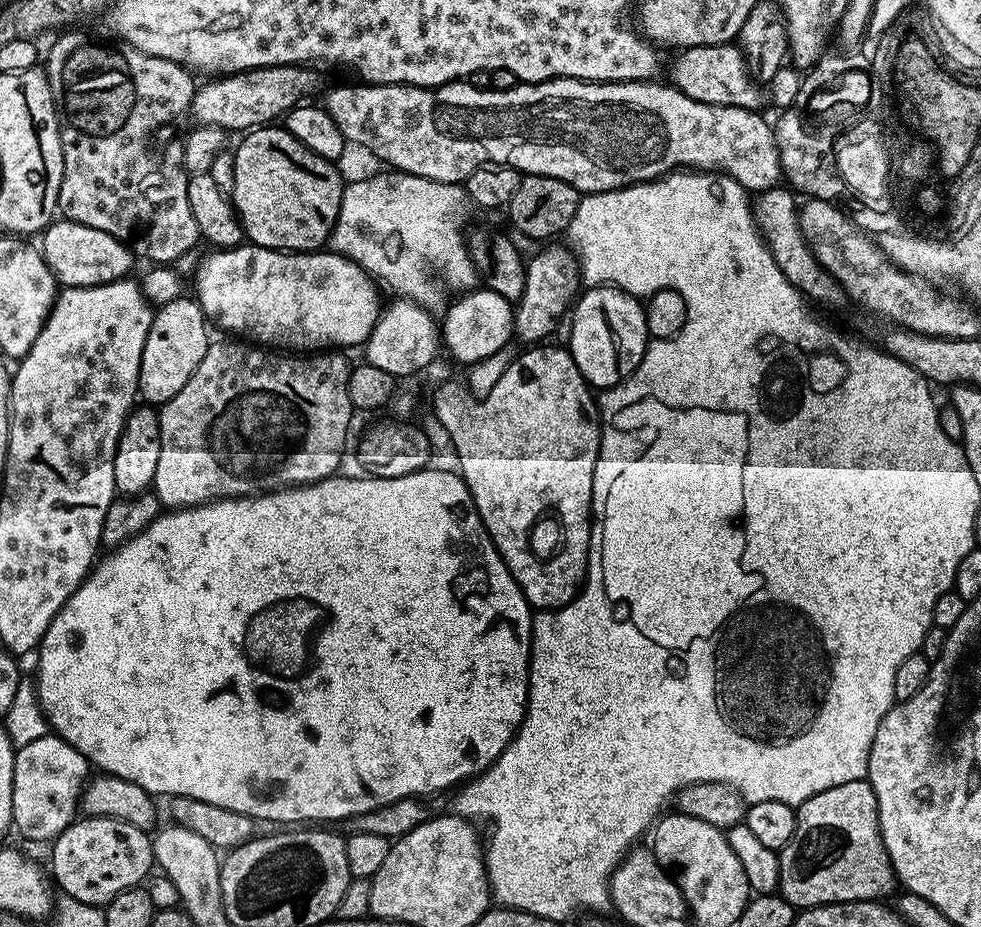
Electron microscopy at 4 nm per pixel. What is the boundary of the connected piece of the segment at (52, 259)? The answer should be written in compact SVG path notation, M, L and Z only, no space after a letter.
M53 219L39 237L38 247L44 261L50 266L57 285L64 288L102 286L125 279L132 268L134 253L127 243L121 242L102 230L82 226L73 220Z

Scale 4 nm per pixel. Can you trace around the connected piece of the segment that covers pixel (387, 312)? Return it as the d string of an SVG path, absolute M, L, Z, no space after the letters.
M403 298L393 299L393 304L383 309L380 320L374 326L368 339L362 345L363 359L370 366L378 366L378 370L386 370L386 374L403 378L428 368L436 360L436 351L441 351L442 336L438 324L432 321L433 313L423 304L415 300Z

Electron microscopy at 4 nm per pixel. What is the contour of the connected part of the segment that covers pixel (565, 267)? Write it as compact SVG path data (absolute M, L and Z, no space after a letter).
M544 246L540 253L537 251L535 255L529 259L525 270L525 288L522 290L520 300L514 304L516 309L516 331L514 333L515 339L525 340L525 345L536 346L555 333L559 320L573 307L574 301L577 299L578 291L576 287L581 287L582 281L580 279L580 266L576 262L575 256L567 247L548 248L552 246Z

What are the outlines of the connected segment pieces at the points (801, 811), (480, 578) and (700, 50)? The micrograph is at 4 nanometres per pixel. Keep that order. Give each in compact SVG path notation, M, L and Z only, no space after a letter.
M867 779L842 782L842 786L830 786L822 794L814 794L796 808L794 834L785 848L779 849L780 887L783 896L798 910L821 908L824 904L853 904L855 900L884 898L892 887L897 887L896 872L892 869L886 846L882 842L878 822L878 798Z
M429 466L429 467L426 467L426 468L423 468L423 469L422 469L422 470L418 470L418 471L417 471L417 472L415 472L415 473L414 473L414 474L402 474L402 478L378 478L378 477L377 477L377 476L369 476L369 475L367 475L367 474L359 474L359 475L360 475L360 476L352 476L352 477L348 477L348 476L344 476L344 475L345 475L345 474L337 474L337 475L334 475L334 476L327 476L327 478L326 478L326 479L324 479L324 480L319 480L319 481L318 481L318 482L314 482L314 483L313 483L313 484L306 484L306 485L303 485L303 486L297 486L297 487L294 487L294 488L279 488L279 490L278 490L278 491L277 491L277 492L261 492L261 493L260 493L260 495L259 495L259 496L238 496L238 497L235 497L235 498L225 498L225 499L222 499L222 500L212 500L212 501L210 501L210 503L209 503L209 504L196 504L196 505L195 505L195 506L194 506L194 507L193 507L193 508L178 508L178 509L175 509L175 510L168 510L168 511L165 511L165 512L164 512L164 513L163 513L163 514L161 514L161 515L159 515L159 516L157 516L157 518L156 518L156 520L155 520L155 521L154 521L154 522L150 522L150 526L146 526L146 530L142 530L142 531L141 531L141 532L139 532L139 533L138 533L138 535L136 535L136 536L135 536L135 537L134 537L134 538L130 538L130 539L129 539L129 540L128 540L128 541L127 541L127 542L126 542L126 543L125 543L125 544L121 544L121 545L120 545L120 547L119 547L119 548L113 548L113 549L111 549L111 551L109 551L109 552L108 552L108 553L107 553L107 555L108 555L108 557L106 557L106 558L105 558L105 560L104 560L104 561L102 561L102 560L103 560L103 559L101 559L101 560L100 560L100 561L99 561L99 563L97 563L97 564L96 564L96 565L95 565L95 567L93 567L93 569L92 569L92 571L91 571L91 572L89 572L89 573L88 573L88 575L87 575L87 576L85 576L85 577L84 577L84 580L83 580L83 582L82 582L82 583L81 583L81 584L80 584L80 585L79 585L79 586L78 586L78 590L74 590L74 594L73 594L73 595L72 595L72 596L71 596L71 597L70 597L70 599L68 599L68 601L66 601L66 602L65 602L65 603L64 603L64 605L63 605L63 606L62 606L62 610L58 610L58 614L57 614L57 615L56 615L56 617L55 617L55 618L54 618L54 622L50 622L50 626L49 626L49 627L48 627L48 629L47 629L47 630L46 630L46 634L45 634L45 635L44 635L44 636L43 636L43 637L42 637L42 638L41 638L41 639L40 639L40 646L39 646L39 649L38 649L38 657L39 657L39 656L40 656L40 665L38 665L38 666L37 666L37 668L36 668L36 674L35 674L35 673L34 673L34 681L35 681L35 686L36 686L36 694L37 694L37 698L38 698L38 700L39 700L39 701L40 701L40 706L41 706L41 710L42 710L42 711L43 711L43 712L44 712L44 716L45 716L45 718L46 718L46 720L47 720L47 723L48 723L48 726L49 726L49 729L51 729L51 731L52 731L52 732L53 732L53 733L55 733L55 735L57 735L57 736L60 736L60 737L62 737L62 738L63 738L63 739L64 739L64 740L65 740L65 741L66 741L66 742L70 742L70 746L74 746L74 750L78 750L78 751L79 751L79 752L80 752L80 753L82 753L82 754L83 754L83 756L85 756L85 758L87 758L87 760L88 760L88 762L89 762L89 765L91 765L91 767L92 767L92 768L93 768L93 769L96 769L96 770L99 770L99 771L100 771L100 772L101 772L101 773L104 773L104 774L107 774L107 775L110 775L110 776L117 776L117 777L118 777L118 778L126 778L126 782L134 782L134 783L135 783L135 784L137 784L137 785L138 785L138 786L142 786L142 790L146 790L146 791L147 791L147 792L151 792L151 793L152 793L152 795L153 795L153 797L156 797L156 798L161 798L161 797L160 797L160 796L164 796L164 797L163 797L163 798L171 798L171 797L173 797L173 796L185 796L185 797L186 797L186 798L199 798L199 800L200 800L200 801L202 801L202 802L210 802L210 806L226 806L226 810L238 810L238 814L246 814L246 815L247 815L247 816L251 816L251 817L252 817L252 819L253 819L253 820L255 820L255 821L257 821L257 822L263 822L263 820L273 820L273 822L274 822L274 823L276 823L276 824L280 824L280 825L276 825L276 826L304 826L304 825L307 825L307 824L304 824L304 823L306 823L306 822L307 822L307 820L341 820L341 822L347 822L347 821L349 821L349 820L351 820L351 819L352 819L352 817L353 817L353 816L361 816L361 815L362 815L362 814L366 814L366 813L367 813L367 812L369 812L369 811L370 811L370 810L378 810L378 809L379 809L379 808L385 808L385 807L386 807L386 806L390 806L390 805L391 805L391 804L393 804L393 803L394 803L394 802L398 802L398 801L399 801L399 800L405 800L405 799L406 799L406 798L410 798L410 797L411 797L411 796L419 796L419 797L423 797L423 796L424 796L424 795L425 795L425 794L428 794L428 793L424 793L424 792L444 792L444 791L446 791L446 790L447 790L447 788L452 788L452 787L453 787L453 788L452 788L452 789L455 789L455 788L456 788L456 787L457 787L457 786L460 786L460 785L463 785L463 784L464 784L464 783L465 783L465 782L467 782L467 781L469 781L469 780L471 780L471 779L473 779L473 778L475 778L475 777L477 777L477 776L479 776L479 775L480 775L480 773L482 773L482 772L485 772L485 770L487 770L487 769L488 769L488 768L491 768L491 767L492 767L492 764L493 764L493 763L494 763L494 762L495 762L495 760L497 760L497 759L498 759L498 758L499 758L499 756L500 756L500 755L502 755L502 754L503 754L503 753L504 753L504 751L505 751L505 750L506 750L506 746L507 746L507 745L508 745L508 744L509 744L509 743L510 743L510 741L512 741L512 738L513 738L513 736L515 736L515 734L516 734L516 732L517 732L517 730L518 730L518 729L520 729L520 723L522 723L522 722L523 722L523 720L524 720L524 711L526 711L526 709L528 709L528 667L529 667L529 666L530 666L530 658L531 658L531 657L532 657L532 617L533 617L533 615L534 615L534 609L533 609L533 607L532 607L532 605L531 605L531 604L529 604L529 602L528 602L528 599L526 599L526 598L525 598L525 596L524 596L524 595L523 595L523 594L522 594L522 590L521 590L521 589L520 589L520 587L519 587L519 586L518 586L518 582L517 582L517 581L516 581L516 579L515 579L515 578L513 578L513 577L512 577L512 575L511 575L511 574L510 574L510 570L509 570L509 569L508 569L508 567L507 567L507 566L506 566L506 562L505 562L505 561L504 561L504 559L502 559L502 557L501 557L501 556L500 556L500 552L499 552L499 550L498 550L498 549L497 549L497 548L496 548L496 547L495 547L495 546L494 546L494 542L493 542L493 541L492 541L492 539L491 539L491 538L490 538L490 534L489 534L489 533L488 533L488 532L487 532L487 531L486 531L486 529L485 529L485 528L483 528L483 526L482 526L482 525L481 525L481 522L480 522L480 515L479 515L479 514L478 514L478 510L477 510L477 509L476 509L476 507L475 507L475 506L474 506L474 498L473 498L473 497L472 497L472 495L471 495L471 494L470 494L470 490L469 490L469 489L468 489L468 487L467 487L467 486L466 486L466 482L465 482L465 481L464 481L464 477L463 477L463 476L461 476L461 475L460 475L460 473L459 473L459 471L456 471L456 470L452 470L452 472L447 472L447 470L446 470L446 469L444 469L444 468L436 468L436 467L437 467L437 466Z
M735 43L685 48L677 56L680 57L672 64L670 83L682 94L714 106L738 106L760 110L763 109L764 100L766 104L766 96L761 85L748 71L744 53Z

